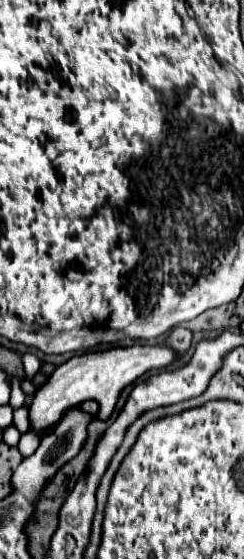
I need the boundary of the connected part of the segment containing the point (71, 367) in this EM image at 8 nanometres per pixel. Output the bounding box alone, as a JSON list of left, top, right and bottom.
[29,346,177,432]

